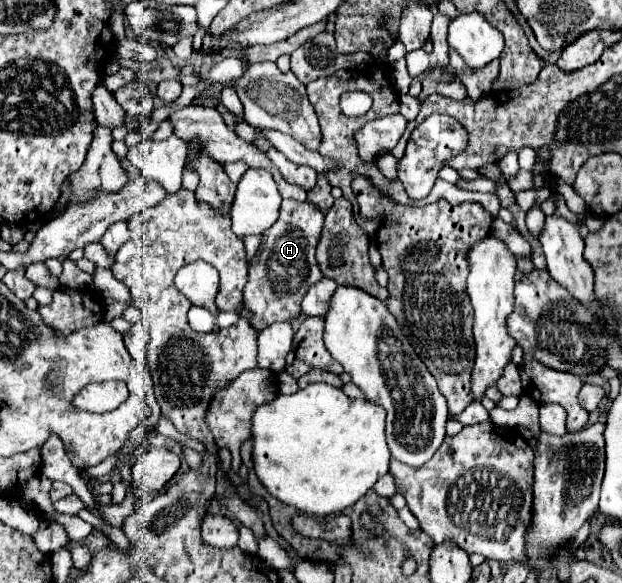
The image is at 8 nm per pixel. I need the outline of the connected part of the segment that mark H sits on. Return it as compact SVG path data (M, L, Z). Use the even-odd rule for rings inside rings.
M283 200L277 222L263 234L261 248L249 264L249 280L243 288L243 308L249 310L251 324L259 330L273 322L291 322L301 316L301 300L309 286L323 278L315 260L315 248L321 238L323 212L309 202Z

